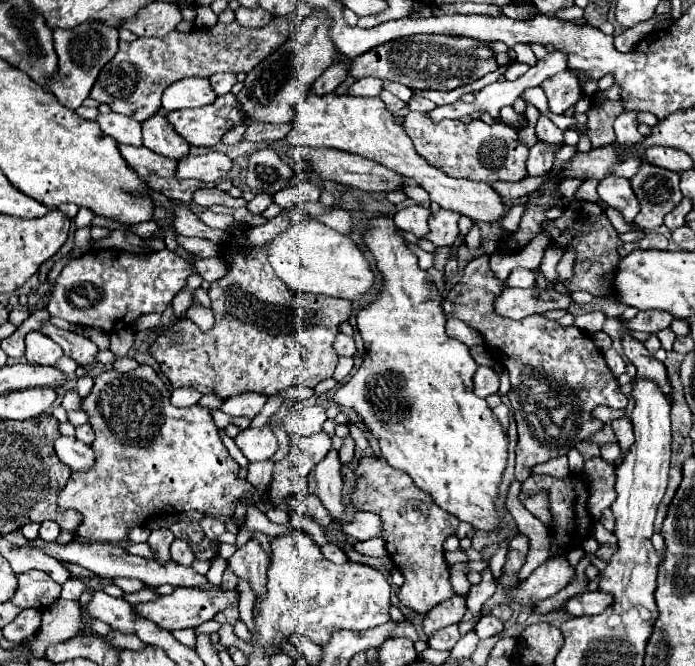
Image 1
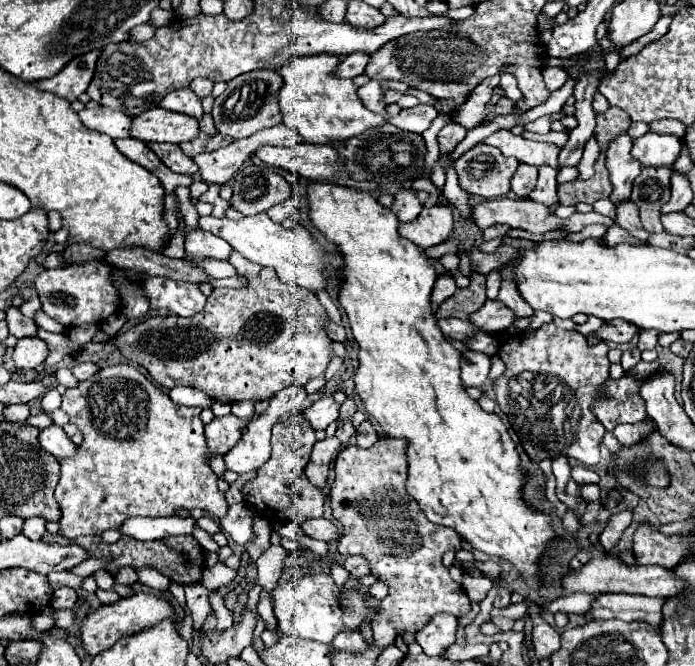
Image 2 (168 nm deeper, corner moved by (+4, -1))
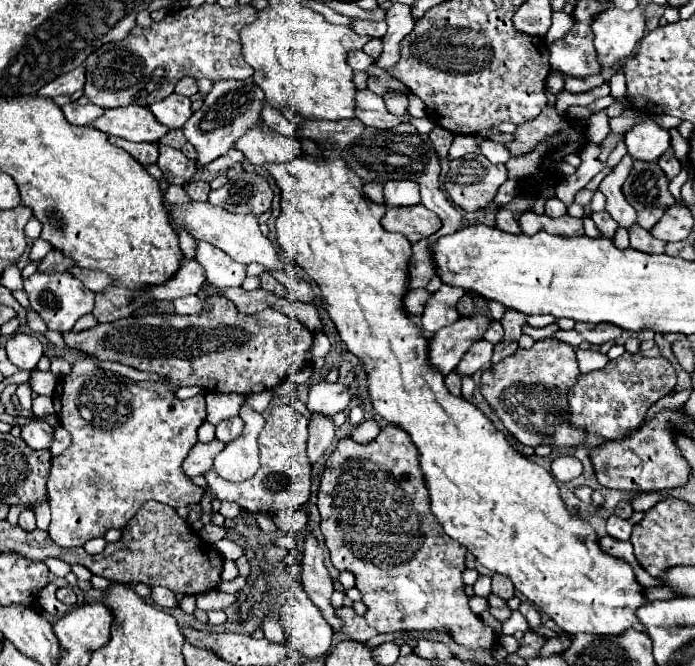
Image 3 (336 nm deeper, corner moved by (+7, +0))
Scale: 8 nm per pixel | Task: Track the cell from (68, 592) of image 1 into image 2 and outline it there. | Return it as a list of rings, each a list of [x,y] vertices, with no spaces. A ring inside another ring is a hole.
[[[59,588],[53,592],[53,608],[73,608],[77,602],[77,594],[73,588]]]

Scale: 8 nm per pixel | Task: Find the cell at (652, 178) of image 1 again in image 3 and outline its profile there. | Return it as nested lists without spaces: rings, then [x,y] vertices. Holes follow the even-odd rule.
[[[634,161],[622,193],[636,209],[638,223],[644,229],[652,229],[664,211],[676,201],[668,191],[668,179],[656,161]]]

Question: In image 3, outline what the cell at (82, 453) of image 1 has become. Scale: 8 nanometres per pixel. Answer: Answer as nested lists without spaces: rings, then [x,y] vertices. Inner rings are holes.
[[[32,421],[22,427],[22,439],[32,447],[32,449],[50,449],[54,441],[54,427],[42,421]]]

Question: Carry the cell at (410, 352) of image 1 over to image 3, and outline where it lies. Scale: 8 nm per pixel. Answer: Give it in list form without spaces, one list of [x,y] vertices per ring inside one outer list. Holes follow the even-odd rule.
[[[322,151],[328,161],[316,161],[312,159],[312,155],[304,155],[304,157],[298,157],[298,159],[292,159],[288,163],[272,163],[272,165],[264,165],[270,175],[276,179],[276,183],[282,187],[282,211],[276,219],[276,233],[278,233],[278,243],[280,247],[284,249],[286,257],[290,261],[294,261],[298,267],[302,267],[318,285],[320,285],[320,297],[322,297],[322,303],[330,315],[330,319],[334,321],[342,341],[348,345],[348,351],[352,355],[356,355],[362,363],[364,363],[364,371],[366,371],[366,379],[368,379],[368,393],[370,393],[370,403],[372,407],[376,409],[376,413],[388,421],[390,425],[400,425],[400,429],[404,429],[412,443],[418,447],[418,461],[420,461],[420,471],[424,475],[424,485],[428,489],[428,495],[430,495],[430,509],[434,513],[434,517],[438,519],[438,523],[442,525],[444,533],[450,535],[452,539],[456,539],[458,543],[462,543],[484,567],[488,567],[492,573],[502,573],[506,577],[512,579],[514,587],[528,599],[532,601],[538,609],[542,609],[544,613],[548,613],[556,623],[558,627],[562,627],[562,631],[570,633],[570,635],[576,635],[576,633],[596,633],[596,635],[616,635],[616,633],[622,633],[624,629],[628,627],[634,627],[634,629],[642,629],[640,621],[636,619],[634,611],[646,603],[644,595],[642,595],[642,585],[638,585],[632,569],[628,563],[620,561],[620,559],[614,559],[606,553],[600,551],[598,547],[598,539],[594,535],[594,529],[580,521],[578,517],[574,517],[566,507],[564,507],[564,501],[560,499],[560,493],[558,493],[558,487],[556,487],[556,481],[554,477],[544,469],[540,467],[538,463],[530,461],[528,457],[524,457],[522,453],[518,453],[504,437],[502,431],[498,431],[494,427],[494,423],[472,403],[468,403],[466,399],[462,397],[456,397],[448,391],[446,383],[444,383],[444,375],[440,373],[440,369],[434,369],[434,365],[430,365],[428,361],[428,339],[422,335],[422,329],[410,319],[408,311],[404,309],[404,297],[408,293],[408,285],[410,285],[410,259],[412,259],[412,245],[410,241],[400,235],[400,233],[388,233],[382,229],[382,217],[386,215],[386,207],[384,205],[378,205],[378,203],[372,203],[368,201],[368,197],[364,195],[362,191],[362,181],[360,177],[356,177],[356,173],[352,173],[346,165],[344,165],[344,159],[342,157],[336,157],[336,153],[328,153],[328,151]]]

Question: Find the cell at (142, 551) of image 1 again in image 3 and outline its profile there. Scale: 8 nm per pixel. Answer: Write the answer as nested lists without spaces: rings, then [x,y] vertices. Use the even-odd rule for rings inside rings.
[[[48,559],[46,565],[48,565],[50,573],[54,573],[56,577],[66,577],[70,573],[70,565],[64,563],[64,561],[60,561],[60,559]]]

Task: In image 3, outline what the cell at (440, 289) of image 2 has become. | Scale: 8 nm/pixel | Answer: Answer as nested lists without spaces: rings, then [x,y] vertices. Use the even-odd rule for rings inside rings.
[[[410,289],[404,297],[404,307],[410,315],[422,315],[424,305],[428,303],[430,297],[432,297],[432,293],[428,289]]]

